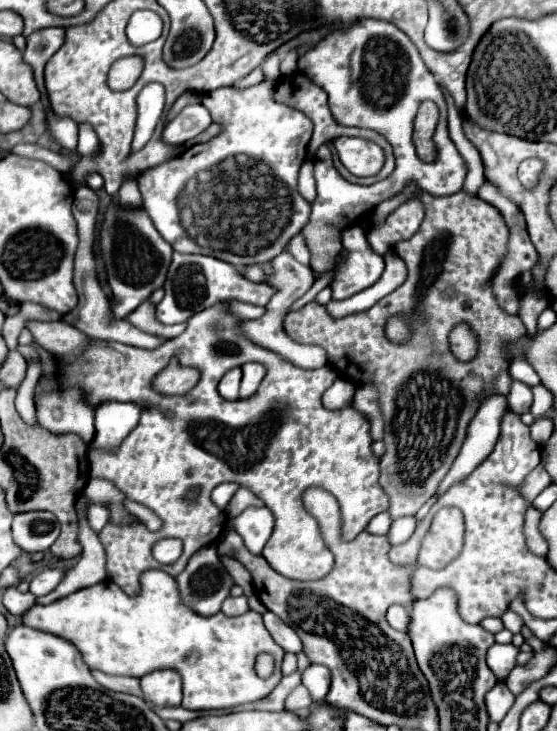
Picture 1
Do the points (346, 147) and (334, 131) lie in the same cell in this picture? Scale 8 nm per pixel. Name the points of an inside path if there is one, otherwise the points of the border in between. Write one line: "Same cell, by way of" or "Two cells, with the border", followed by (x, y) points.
Two cells, with the border (334, 139), (340, 137), (361, 137), (364, 139), (370, 139), (370, 141), (375, 141), (379, 146), (382, 146), (382, 149), (384, 149), (384, 165)

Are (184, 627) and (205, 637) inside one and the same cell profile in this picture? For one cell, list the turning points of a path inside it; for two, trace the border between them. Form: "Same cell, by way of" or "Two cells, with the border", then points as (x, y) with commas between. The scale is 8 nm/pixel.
Same cell, by way of (195, 629)

